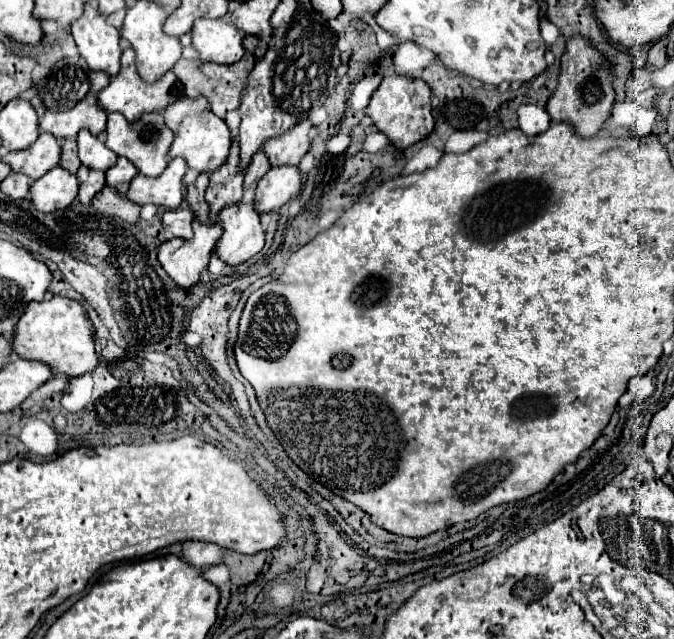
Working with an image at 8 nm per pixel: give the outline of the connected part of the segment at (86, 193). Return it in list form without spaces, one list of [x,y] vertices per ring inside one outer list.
[[[80,166],[80,170],[76,172],[76,178],[78,178],[78,182],[80,182],[78,200],[80,200],[82,204],[90,204],[90,200],[106,186],[104,172],[90,170],[90,168],[86,168],[86,166]]]

